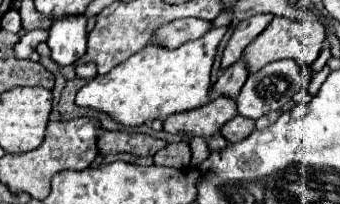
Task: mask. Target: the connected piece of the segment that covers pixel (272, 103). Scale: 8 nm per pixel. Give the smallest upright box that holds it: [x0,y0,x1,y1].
[236,59,308,119]

